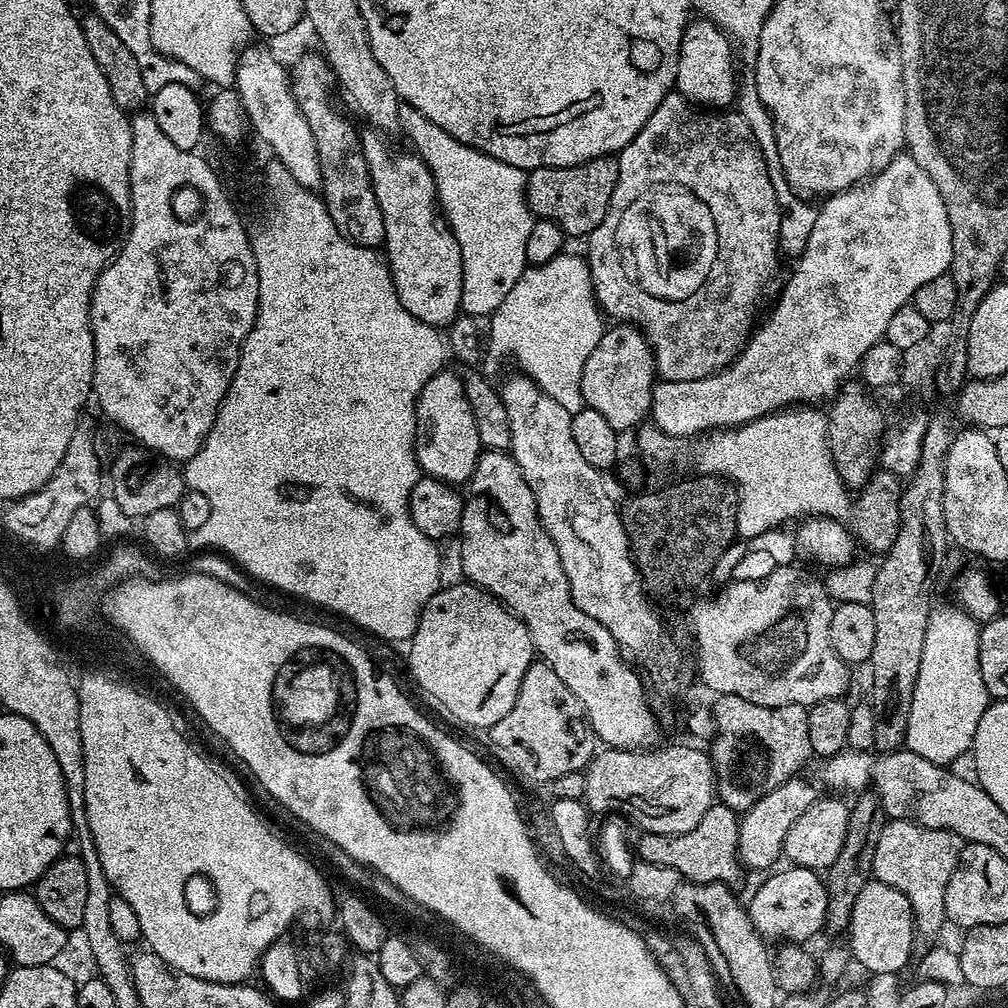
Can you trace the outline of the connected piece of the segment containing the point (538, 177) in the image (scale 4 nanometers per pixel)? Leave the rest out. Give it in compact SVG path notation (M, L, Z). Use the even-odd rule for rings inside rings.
M615 155L599 156L565 168L533 168L528 172L524 193L533 217L553 220L565 237L586 238L606 218L614 186L618 182L618 159Z

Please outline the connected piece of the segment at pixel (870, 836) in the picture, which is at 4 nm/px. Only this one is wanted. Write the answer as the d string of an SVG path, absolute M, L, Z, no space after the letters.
M874 788L865 789L855 797L848 811L846 839L842 851L835 858L826 872L828 885L828 900L823 933L828 936L840 937L847 931L853 914L854 902L858 894L865 888L873 877L873 862L875 847L885 828L888 817L878 791Z

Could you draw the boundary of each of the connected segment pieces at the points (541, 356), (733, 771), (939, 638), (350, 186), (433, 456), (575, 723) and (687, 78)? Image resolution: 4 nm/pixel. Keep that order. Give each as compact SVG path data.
M563 252L550 262L524 269L489 319L490 350L496 356L513 356L523 375L574 414L585 407L581 398L582 369L606 330L602 322L587 259Z
M737 696L715 697L716 705L711 705L712 719L716 721L716 735L711 741L710 755L716 771L716 794L719 803L733 808L738 814L749 812L756 802L766 798L770 790L778 790L782 782L801 775L800 767L813 759L810 733L806 730L808 708L802 704L790 706L758 706L758 702L746 702Z
M937 607L928 620L904 740L908 750L943 766L971 749L978 722L990 703L978 662L981 625L963 608L951 607Z
M308 52L290 68L293 96L314 136L321 166L322 199L334 226L351 244L379 249L384 243L384 219L374 194L368 163L360 145L360 132L331 100L334 77L323 55Z
M442 370L422 386L422 394L416 399L416 461L421 473L433 476L453 486L467 485L482 451L478 426L474 422L474 414L470 410L470 402L464 393L464 382L459 375Z
M533 662L528 667L510 714L487 729L486 736L492 743L491 759L497 765L500 763L509 777L517 776L528 784L548 786L554 778L562 778L562 774L584 772L598 751L596 732L582 702L543 662Z
M703 18L693 19L682 34L675 91L693 105L703 106L708 110L727 109L735 101L738 91L735 59L737 57L734 55L732 41L717 24L711 24Z

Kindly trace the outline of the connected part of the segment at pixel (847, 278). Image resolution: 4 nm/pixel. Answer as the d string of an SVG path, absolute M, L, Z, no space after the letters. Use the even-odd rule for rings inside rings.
M907 154L897 156L871 180L865 180L863 184L849 191L838 192L834 196L827 197L819 205L814 218L814 230L806 242L806 250L802 250L802 254L795 264L796 269L789 274L788 281L785 282L784 289L781 290L780 297L777 298L776 305L772 308L772 317L753 331L743 352L724 371L690 382L657 379L656 383L652 385L650 420L658 430L662 430L667 436L696 438L713 430L735 428L737 424L748 424L751 420L771 416L789 406L810 406L816 402L814 400L826 399L825 401L827 401L829 398L835 397L841 391L845 381L851 377L848 375L851 372L853 375L859 369L860 360L866 354L866 350L870 350L870 346L874 346L884 339L886 326L890 326L890 318L894 318L894 313L897 310L902 310L902 306L910 303L918 286L926 286L926 282L934 282L934 278L945 275L951 269L950 222L946 218L946 206L942 202L942 194L938 194L938 186L934 186L934 182L930 182L930 174L926 174L926 170L922 170L922 166L918 166L918 162L914 162L911 156Z

